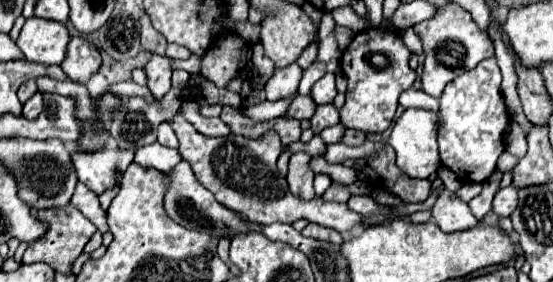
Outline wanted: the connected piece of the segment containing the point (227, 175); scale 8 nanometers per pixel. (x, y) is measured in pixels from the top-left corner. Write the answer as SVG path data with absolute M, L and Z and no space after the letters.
M180 112L174 116L172 128L180 140L178 150L182 158L192 164L192 170L198 176L198 180L216 196L220 204L232 208L242 216L248 216L248 220L256 224L292 224L298 218L306 218L308 222L334 228L344 236L350 236L354 226L362 226L364 216L350 210L346 204L322 202L320 198L304 202L290 194L286 178L280 176L276 170L276 160L282 154L282 142L274 130L266 132L260 138L246 138L236 134L224 138L208 138L196 132L196 128L188 120L184 120Z

